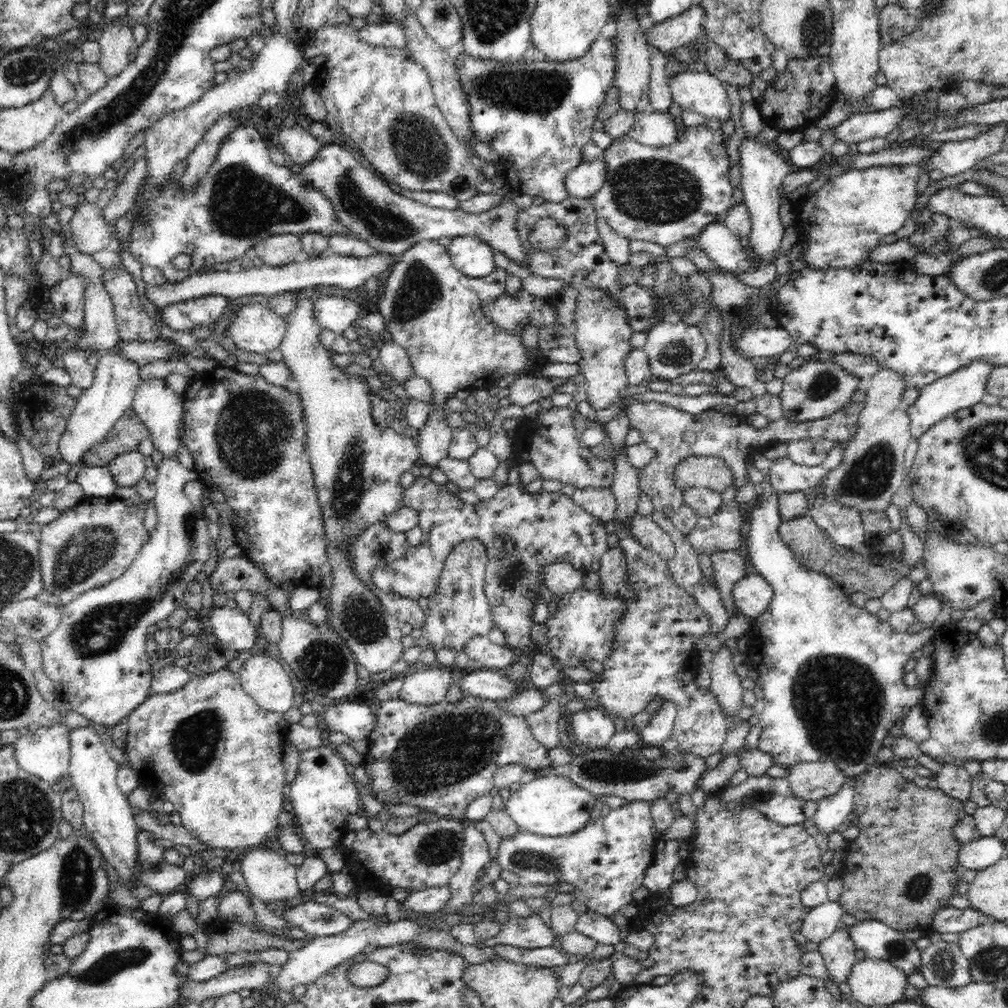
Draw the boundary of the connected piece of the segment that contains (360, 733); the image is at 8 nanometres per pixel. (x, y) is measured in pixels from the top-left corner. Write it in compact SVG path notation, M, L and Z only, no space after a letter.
M346 702L331 706L325 712L328 731L342 732L352 740L369 738L374 730L374 713L366 704Z

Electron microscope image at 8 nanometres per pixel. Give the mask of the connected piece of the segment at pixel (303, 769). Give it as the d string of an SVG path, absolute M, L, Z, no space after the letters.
M320 745L299 753L299 769L296 780L292 784L289 798L292 798L293 809L296 810L296 820L308 840L304 854L314 854L314 848L330 848L338 846L342 836L349 830L344 826L344 818L360 812L358 808L358 788L352 782L346 762L340 758L328 745Z

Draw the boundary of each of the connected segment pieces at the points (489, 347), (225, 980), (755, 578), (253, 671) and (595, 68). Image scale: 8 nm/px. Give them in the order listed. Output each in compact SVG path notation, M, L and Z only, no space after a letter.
M422 240L414 244L399 259L386 280L384 294L378 296L377 312L384 318L385 329L391 334L392 340L407 350L415 376L424 378L434 390L434 402L438 404L438 410L430 412L416 439L421 459L428 466L437 467L438 462L448 455L455 429L446 424L448 419L444 420L446 398L466 390L488 390L506 375L534 373L534 368L545 366L549 361L542 355L540 347L530 359L520 334L504 332L504 329L498 328L498 325L482 312L484 302L504 294L504 283L509 276L506 270L495 268L488 276L482 278L467 277L453 265L447 249L436 240Z
M262 961L228 969L225 973L203 982L190 981L182 990L186 1003L200 1003L210 998L239 993L242 989L263 992L269 984L272 965Z
M754 572L734 584L732 596L740 614L755 619L770 606L774 593L769 582Z
M254 654L243 663L238 677L244 691L260 708L283 714L292 707L292 678L280 659Z
M599 37L580 58L570 58L564 62L554 62L539 57L526 64L496 64L492 58L474 58L473 55L458 56L458 81L466 94L470 108L470 128L476 140L488 142L488 146L499 156L504 165L504 176L508 187L520 190L528 196L542 196L545 201L559 203L569 194L565 189L565 178L581 164L582 148L591 142L594 123L597 121L598 107L602 106L612 77L616 71L615 38Z

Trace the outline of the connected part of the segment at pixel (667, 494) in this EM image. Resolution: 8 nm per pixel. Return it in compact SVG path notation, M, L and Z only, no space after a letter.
M858 390L848 404L846 404L839 412L822 418L816 421L807 422L794 422L786 418L780 418L774 422L769 422L766 428L760 428L757 430L750 426L750 424L744 424L738 420L737 415L727 415L718 412L714 409L706 410L700 414L688 414L682 410L658 403L653 401L634 402L625 408L625 414L630 420L630 426L638 428L644 436L644 443L650 446L654 450L655 456L639 470L639 481L641 492L647 494L654 504L654 508L662 513L666 518L672 519L672 516L678 512L678 510L684 505L683 490L676 486L673 482L673 472L682 462L682 460L689 457L698 456L710 456L718 459L722 459L732 472L732 486L737 487L737 493L735 494L735 500L739 503L739 510L743 510L743 514L747 514L753 510L753 503L758 495L757 486L746 480L745 474L746 468L746 456L750 454L753 445L765 445L765 444L778 444L778 443L790 443L791 441L800 441L810 438L822 438L828 441L832 441L834 444L845 445L852 439L852 436L856 434L858 430L858 420L861 411L864 409L866 403L866 392L864 390Z

